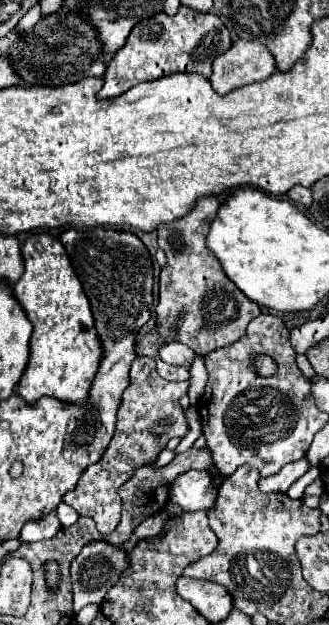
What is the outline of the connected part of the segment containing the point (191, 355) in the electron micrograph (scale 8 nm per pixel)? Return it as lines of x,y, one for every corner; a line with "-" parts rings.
171,341
171,343
163,343
159,347
159,357
171,365
191,367
191,363
195,359
195,351
191,351
187,345
183,345
179,341

